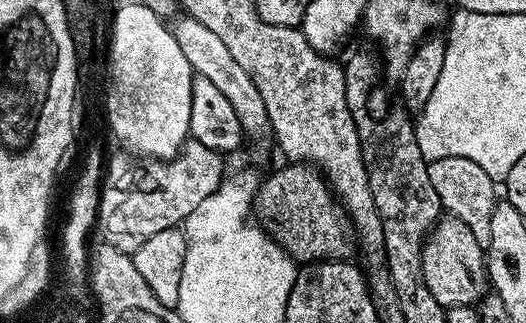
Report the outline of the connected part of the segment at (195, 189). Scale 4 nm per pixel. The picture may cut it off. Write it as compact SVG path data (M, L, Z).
M195 138L186 141L175 158L168 161L137 161L130 171L130 156L120 154L108 156L100 186L96 226L101 227L100 238L104 242L130 253L137 251L143 241L155 237L155 233L184 224L185 218L206 197L215 193L226 174L221 164L222 152L207 149L207 145Z

